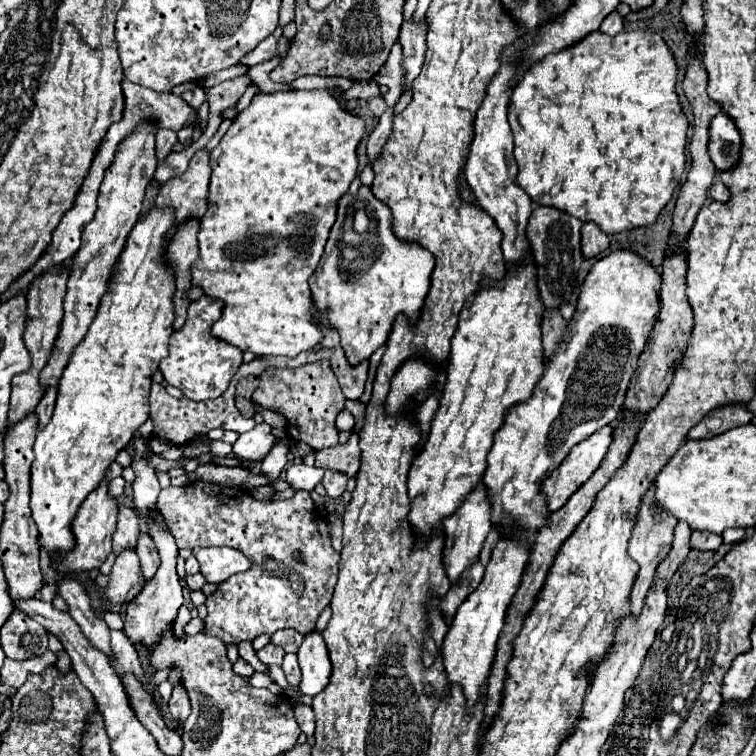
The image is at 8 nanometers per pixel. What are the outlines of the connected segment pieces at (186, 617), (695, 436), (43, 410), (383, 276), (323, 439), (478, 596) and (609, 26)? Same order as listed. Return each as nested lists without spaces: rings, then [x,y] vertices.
[[[183,605],[179,609],[177,618],[175,620],[175,625],[173,626],[173,632],[178,638],[182,637],[184,627],[191,619],[192,617],[191,617],[190,610]]]
[[[727,404],[717,408],[715,412],[709,412],[705,420],[701,420],[697,426],[693,426],[687,434],[689,440],[701,440],[701,438],[713,438],[717,434],[723,434],[725,430],[749,424],[753,414],[745,404]]]
[[[55,386],[47,388],[45,396],[41,398],[41,402],[39,402],[37,410],[35,410],[35,414],[39,418],[39,428],[45,428],[49,424],[49,420],[51,420],[51,412],[55,408],[55,394],[57,394],[57,388]]]
[[[361,186],[357,198],[367,202],[371,206],[373,216],[377,218],[379,256],[375,260],[375,266],[369,268],[367,272],[347,278],[341,272],[339,264],[341,262],[339,234],[333,232],[315,274],[309,278],[315,308],[319,314],[323,314],[323,318],[329,320],[333,328],[337,328],[341,336],[341,348],[345,350],[345,358],[351,366],[369,360],[369,356],[387,342],[393,320],[399,314],[403,314],[409,320],[409,324],[417,324],[417,316],[421,316],[421,304],[425,302],[429,290],[431,272],[435,268],[435,260],[433,254],[429,254],[429,250],[421,248],[415,242],[413,244],[401,242],[393,234],[391,210],[371,194],[369,186]]]
[[[327,360],[305,364],[299,368],[269,366],[261,376],[261,384],[253,394],[253,404],[271,412],[279,412],[287,420],[287,436],[295,442],[311,446],[311,450],[325,450],[337,444],[335,418],[345,408],[345,396]]]
[[[501,536],[501,540],[491,552],[491,560],[485,568],[485,576],[479,588],[473,594],[469,594],[467,600],[459,606],[445,634],[445,640],[441,646],[445,672],[451,682],[457,682],[463,686],[463,694],[469,706],[473,706],[479,700],[479,688],[485,684],[489,676],[489,670],[495,658],[495,644],[505,624],[509,602],[519,588],[519,580],[527,566],[527,558],[529,558],[529,548],[525,548],[525,544],[517,540],[517,536]]]
[[[611,12],[605,20],[603,20],[603,24],[601,24],[601,28],[599,28],[603,34],[607,34],[607,36],[617,36],[621,30],[623,30],[623,18],[617,14],[617,12]]]

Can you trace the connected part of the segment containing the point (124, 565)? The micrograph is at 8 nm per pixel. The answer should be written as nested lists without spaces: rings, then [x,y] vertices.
[[[129,548],[129,552],[121,552],[121,556],[117,556],[115,560],[109,574],[109,584],[103,590],[103,600],[111,604],[131,602],[137,596],[137,592],[141,592],[143,584],[145,582],[139,568],[137,552],[135,548]]]

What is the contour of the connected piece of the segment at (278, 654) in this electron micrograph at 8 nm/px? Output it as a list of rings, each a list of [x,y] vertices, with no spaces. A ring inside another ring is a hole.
[[[267,644],[263,650],[259,650],[257,652],[257,656],[259,656],[259,660],[263,662],[263,664],[267,664],[267,666],[271,666],[271,664],[281,664],[283,662],[283,656],[285,656],[285,652],[283,652],[283,648],[277,648],[275,644]]]

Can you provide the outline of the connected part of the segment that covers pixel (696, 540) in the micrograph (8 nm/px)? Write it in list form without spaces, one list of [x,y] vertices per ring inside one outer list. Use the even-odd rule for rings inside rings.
[[[693,532],[691,534],[691,548],[697,550],[717,550],[721,546],[721,536],[713,536],[711,532]]]

